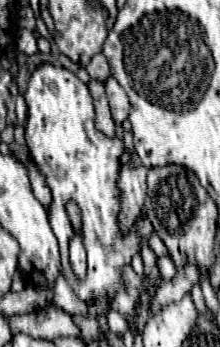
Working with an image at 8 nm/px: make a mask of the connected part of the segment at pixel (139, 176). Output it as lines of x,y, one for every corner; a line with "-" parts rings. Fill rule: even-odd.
124,134
124,144
132,154
132,160
122,166
120,178
118,178
118,188
122,190
120,194
120,214
118,214
118,228
122,234
128,234
134,228
134,222
138,214
144,208
144,198
146,198
146,174
148,170
140,164
138,154
134,154
132,146
132,134

